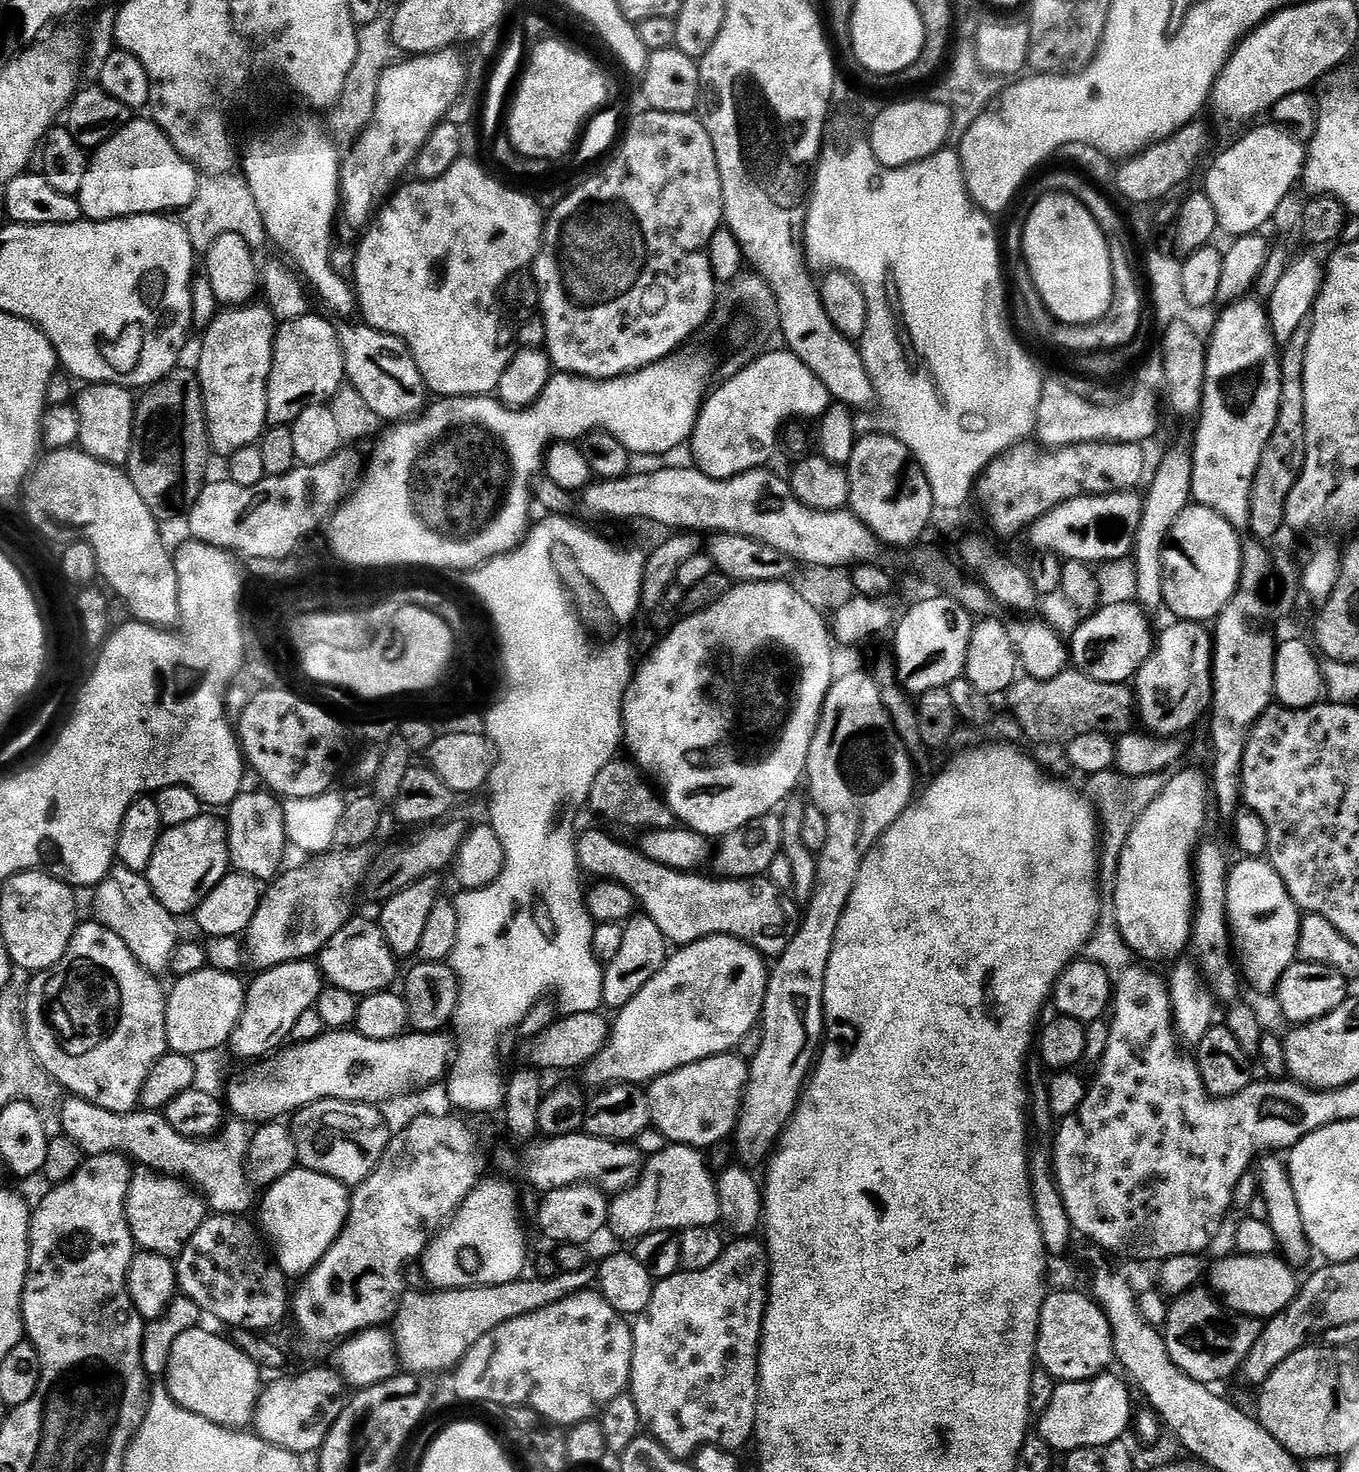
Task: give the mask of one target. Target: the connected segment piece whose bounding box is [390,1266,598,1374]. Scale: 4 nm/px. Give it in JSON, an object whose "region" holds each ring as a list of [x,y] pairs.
{"region":[[[589,1266],[577,1272],[560,1271],[549,1280],[521,1278],[481,1288],[405,1291],[390,1324],[399,1363],[413,1374],[451,1373],[462,1362],[465,1354],[482,1342],[490,1330],[498,1330],[502,1322],[534,1314],[546,1306],[554,1306],[554,1302],[562,1302],[575,1292],[591,1289],[597,1276],[597,1269]]]}

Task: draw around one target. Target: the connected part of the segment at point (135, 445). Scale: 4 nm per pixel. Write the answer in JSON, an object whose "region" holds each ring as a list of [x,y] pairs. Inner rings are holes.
{"region":[[[162,378],[157,384],[151,384],[149,388],[143,389],[142,395],[136,400],[136,421],[134,422],[134,434],[132,435],[132,453],[126,465],[126,471],[130,482],[134,482],[134,490],[150,506],[150,510],[155,514],[157,521],[172,520],[175,516],[183,517],[186,514],[186,494],[184,488],[188,486],[186,482],[186,472],[184,472],[184,422],[182,422],[182,412],[180,410],[180,384],[178,388],[172,386],[170,378]]]}

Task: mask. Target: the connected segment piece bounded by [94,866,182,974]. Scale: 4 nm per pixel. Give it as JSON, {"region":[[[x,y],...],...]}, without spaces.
{"region":[[[116,866],[108,873],[108,877],[102,883],[96,885],[94,895],[96,895],[95,919],[114,934],[118,934],[118,938],[122,938],[122,942],[126,942],[130,954],[134,954],[136,961],[147,972],[153,974],[167,973],[170,958],[174,954],[177,944],[181,943],[182,935],[180,936],[180,928],[176,925],[179,924],[177,917],[172,916],[170,910],[166,910],[166,906],[162,906],[162,902],[158,902],[158,898],[154,898],[154,890],[150,890],[147,879],[141,873]]]}

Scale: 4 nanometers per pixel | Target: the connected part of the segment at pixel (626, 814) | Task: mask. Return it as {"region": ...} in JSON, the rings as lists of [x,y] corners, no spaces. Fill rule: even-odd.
{"region":[[[623,758],[611,760],[602,768],[591,787],[589,807],[593,808],[598,815],[605,816],[616,824],[625,824],[628,828],[655,830],[673,827],[677,819],[668,809],[667,800],[657,792],[633,761],[625,760]]]}

